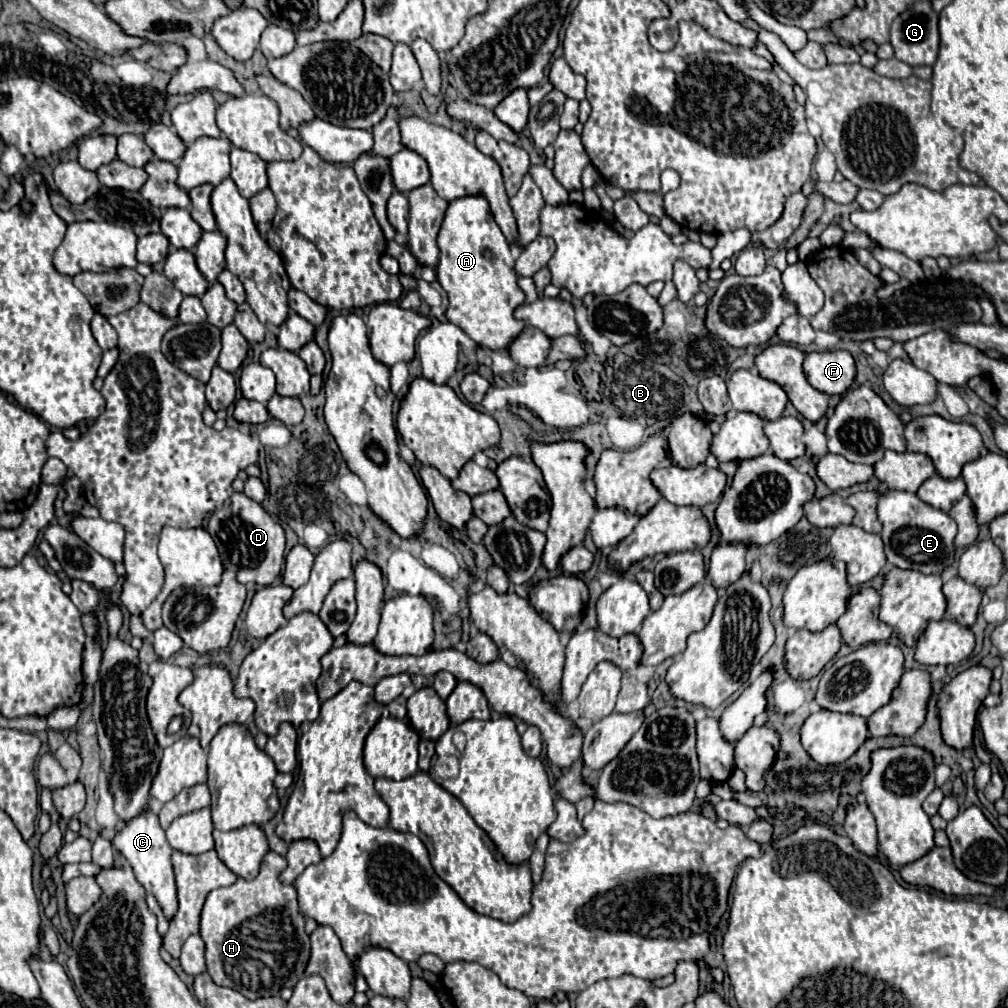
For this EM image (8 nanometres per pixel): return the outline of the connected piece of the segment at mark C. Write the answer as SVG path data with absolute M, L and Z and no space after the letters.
M150 809L144 811L142 815L132 819L130 823L126 823L122 831L118 831L112 845L126 857L126 861L134 869L136 881L146 889L146 893L152 893L156 897L156 901L160 903L160 907L164 911L164 917L170 921L178 911L176 883L174 883L174 871L172 871L172 861L170 861L170 855L174 849L166 841L164 829L158 823L158 815Z

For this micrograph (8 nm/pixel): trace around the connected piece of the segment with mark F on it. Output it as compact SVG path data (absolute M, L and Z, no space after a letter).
M816 351L804 359L808 383L826 395L844 395L856 377L856 365L848 351Z

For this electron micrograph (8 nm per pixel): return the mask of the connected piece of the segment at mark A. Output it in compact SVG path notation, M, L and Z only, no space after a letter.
M466 195L448 201L438 233L438 247L440 261L436 265L436 279L448 293L446 319L458 325L480 347L506 349L524 329L524 323L514 319L514 309L524 303L524 291L518 287L510 245L492 219L484 195Z

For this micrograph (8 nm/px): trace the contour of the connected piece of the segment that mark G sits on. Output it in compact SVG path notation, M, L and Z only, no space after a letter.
M930 1L912 3L908 11L900 13L890 27L890 43L896 59L916 67L934 65L938 57L938 13Z

